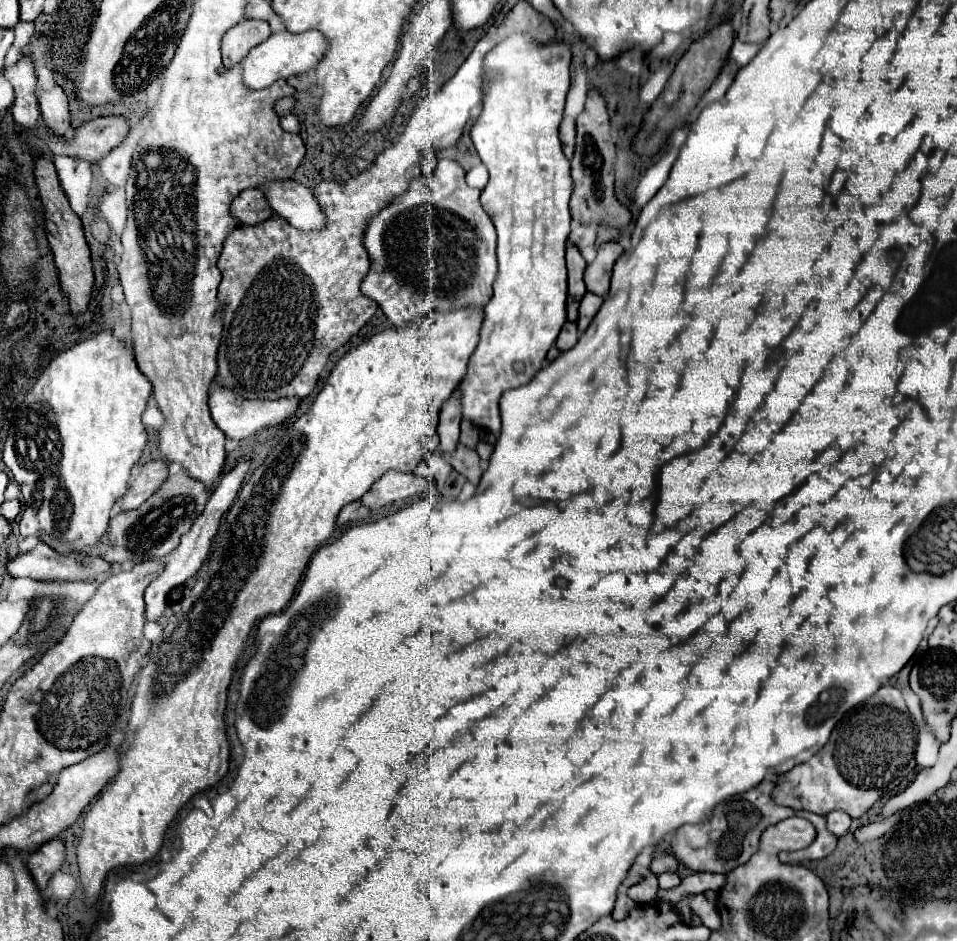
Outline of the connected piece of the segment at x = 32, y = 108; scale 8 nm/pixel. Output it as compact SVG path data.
M22 55L12 67L4 69L6 81L14 87L14 103L12 103L12 115L14 121L22 127L40 127L40 109L36 99L36 75L30 55Z

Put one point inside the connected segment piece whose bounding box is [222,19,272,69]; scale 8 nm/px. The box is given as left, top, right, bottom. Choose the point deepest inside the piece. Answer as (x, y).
(241, 38)

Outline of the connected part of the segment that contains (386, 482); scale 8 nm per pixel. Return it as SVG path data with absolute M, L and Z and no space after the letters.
M388 471L384 473L372 489L362 497L362 503L368 505L370 509L384 507L394 501L402 501L414 495L422 495L428 487L428 479L412 473L402 473L402 471Z

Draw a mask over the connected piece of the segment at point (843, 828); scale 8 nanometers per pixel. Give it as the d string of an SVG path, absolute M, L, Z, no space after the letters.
M842 811L828 813L826 819L828 819L828 831L834 833L836 837L844 835L844 833L848 831L848 827L850 827L850 821L852 821L850 815L848 815L848 813L842 813Z

